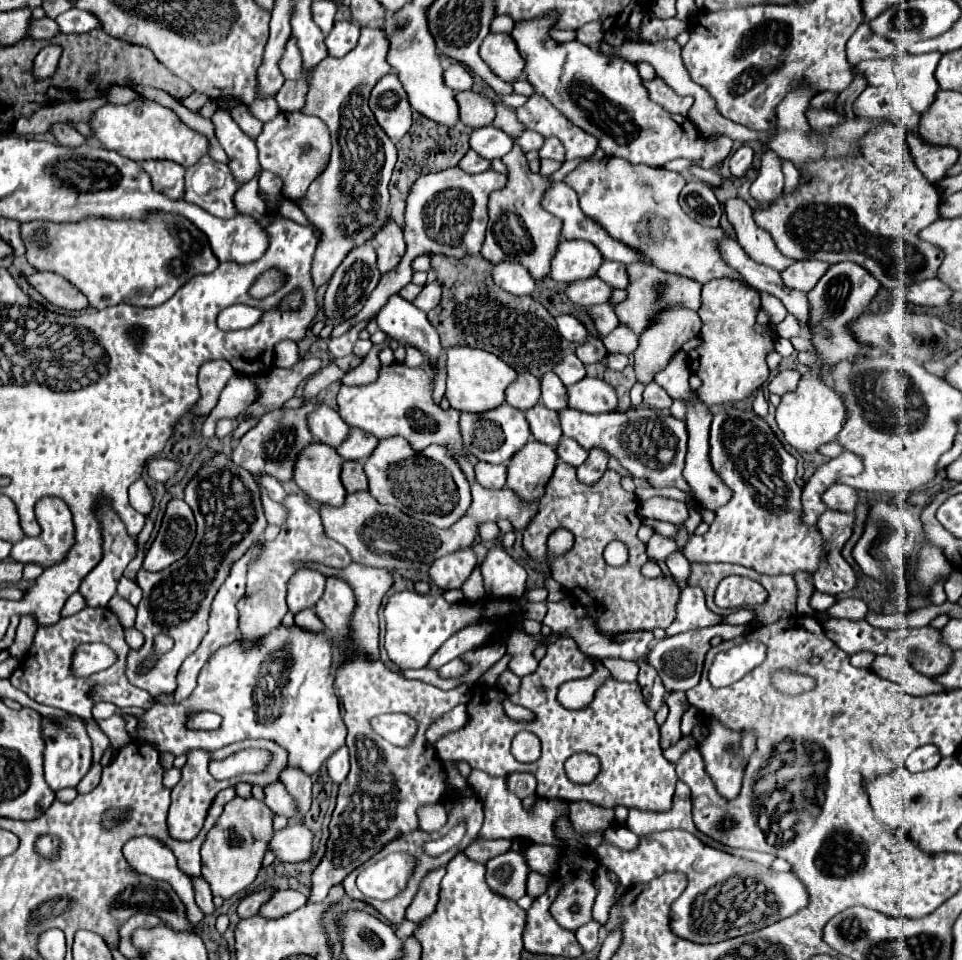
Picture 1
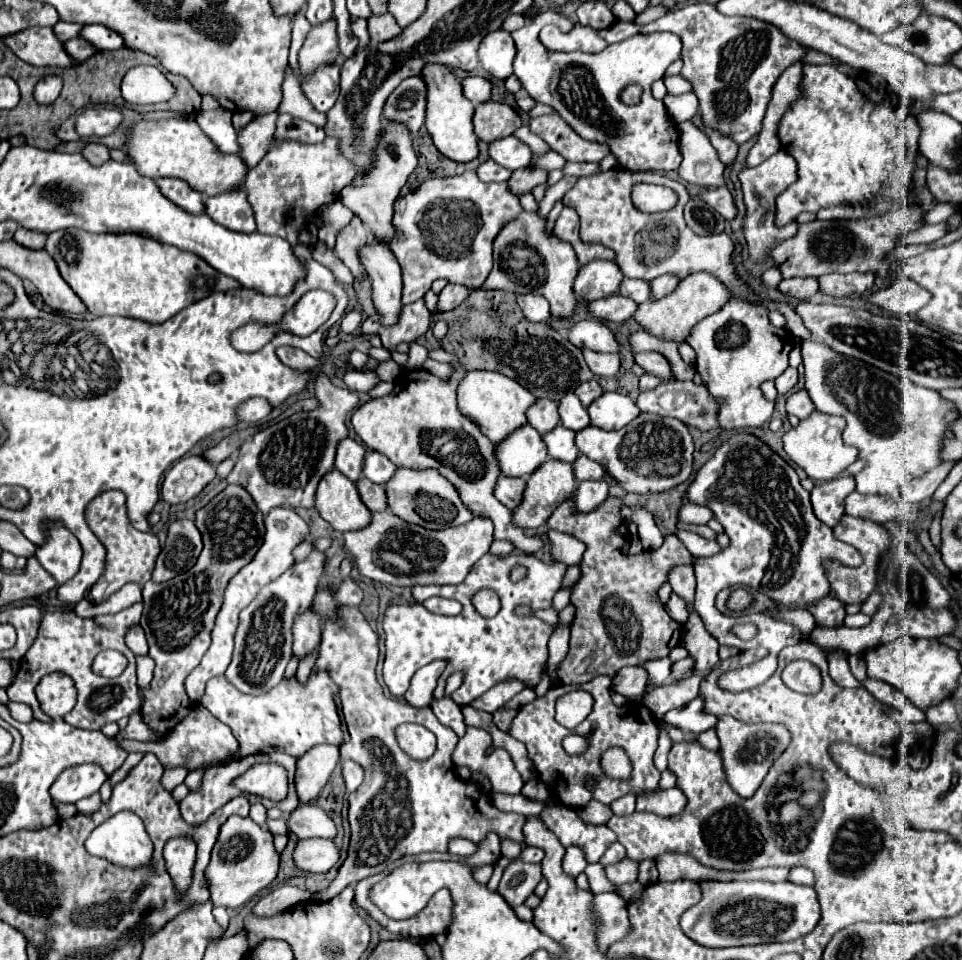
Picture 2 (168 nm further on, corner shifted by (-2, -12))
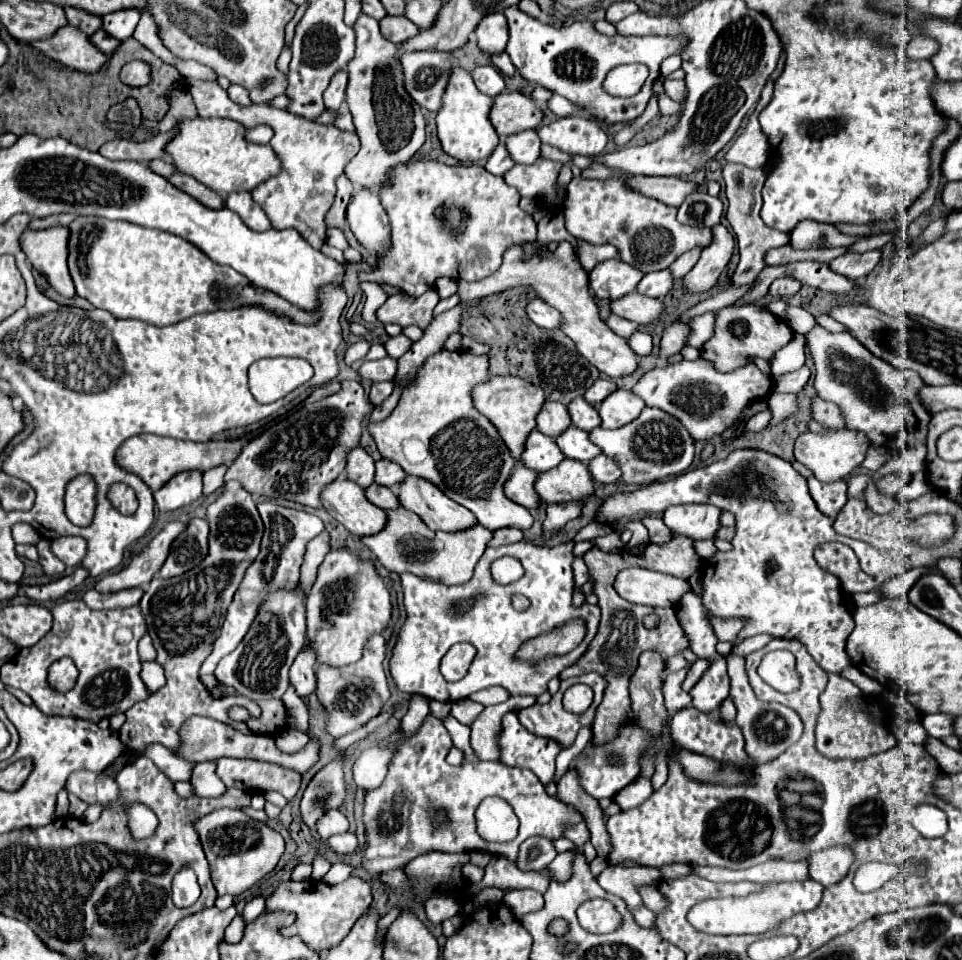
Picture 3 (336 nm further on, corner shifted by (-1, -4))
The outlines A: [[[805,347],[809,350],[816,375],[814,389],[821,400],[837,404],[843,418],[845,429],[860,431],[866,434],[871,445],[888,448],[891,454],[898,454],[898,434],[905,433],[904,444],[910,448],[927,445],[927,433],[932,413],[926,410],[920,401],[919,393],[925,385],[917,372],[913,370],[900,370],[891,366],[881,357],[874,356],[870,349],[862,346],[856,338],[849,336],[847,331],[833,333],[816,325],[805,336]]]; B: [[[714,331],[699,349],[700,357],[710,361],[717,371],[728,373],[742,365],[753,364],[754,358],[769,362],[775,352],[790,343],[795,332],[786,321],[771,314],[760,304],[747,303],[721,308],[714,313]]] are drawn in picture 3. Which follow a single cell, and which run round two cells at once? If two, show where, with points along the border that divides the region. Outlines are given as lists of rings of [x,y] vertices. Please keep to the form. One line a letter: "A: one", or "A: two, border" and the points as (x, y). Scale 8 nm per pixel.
A: one
B: one

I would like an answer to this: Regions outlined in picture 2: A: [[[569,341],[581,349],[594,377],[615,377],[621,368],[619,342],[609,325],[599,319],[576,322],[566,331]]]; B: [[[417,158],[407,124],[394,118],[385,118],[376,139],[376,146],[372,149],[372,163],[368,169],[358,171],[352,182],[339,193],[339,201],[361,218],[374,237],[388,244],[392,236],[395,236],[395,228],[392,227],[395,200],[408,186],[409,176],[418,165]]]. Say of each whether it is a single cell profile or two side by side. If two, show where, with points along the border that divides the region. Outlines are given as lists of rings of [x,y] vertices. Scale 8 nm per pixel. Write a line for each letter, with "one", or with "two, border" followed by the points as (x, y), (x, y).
A: two, border (581, 349), (587, 347), (594, 351), (617, 353)
B: one

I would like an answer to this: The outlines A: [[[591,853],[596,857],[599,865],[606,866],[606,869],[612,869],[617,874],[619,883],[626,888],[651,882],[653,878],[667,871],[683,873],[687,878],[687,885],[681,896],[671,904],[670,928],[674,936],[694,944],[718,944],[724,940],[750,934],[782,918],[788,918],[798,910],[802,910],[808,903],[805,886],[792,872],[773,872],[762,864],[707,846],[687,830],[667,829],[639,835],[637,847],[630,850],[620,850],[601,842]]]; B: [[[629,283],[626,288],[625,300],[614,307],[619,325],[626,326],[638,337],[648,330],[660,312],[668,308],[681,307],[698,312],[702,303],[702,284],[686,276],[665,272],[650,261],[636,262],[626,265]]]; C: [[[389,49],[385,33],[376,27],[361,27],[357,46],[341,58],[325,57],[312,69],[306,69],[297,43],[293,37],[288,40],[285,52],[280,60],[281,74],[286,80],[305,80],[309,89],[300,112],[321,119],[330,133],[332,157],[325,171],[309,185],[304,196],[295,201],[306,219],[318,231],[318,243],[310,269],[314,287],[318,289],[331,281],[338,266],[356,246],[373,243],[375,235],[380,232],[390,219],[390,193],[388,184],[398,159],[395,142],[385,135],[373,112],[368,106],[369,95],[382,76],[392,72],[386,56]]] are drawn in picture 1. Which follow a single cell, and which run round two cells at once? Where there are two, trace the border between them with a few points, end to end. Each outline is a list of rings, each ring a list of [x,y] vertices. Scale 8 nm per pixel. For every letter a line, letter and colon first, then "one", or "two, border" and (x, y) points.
A: one
B: one
C: one

